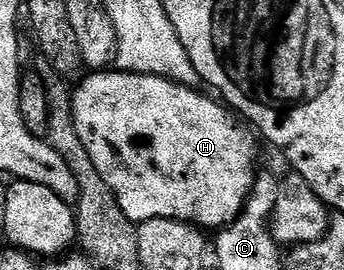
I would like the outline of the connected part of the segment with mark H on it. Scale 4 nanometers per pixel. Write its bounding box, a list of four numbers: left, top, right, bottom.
[72,70,259,230]

